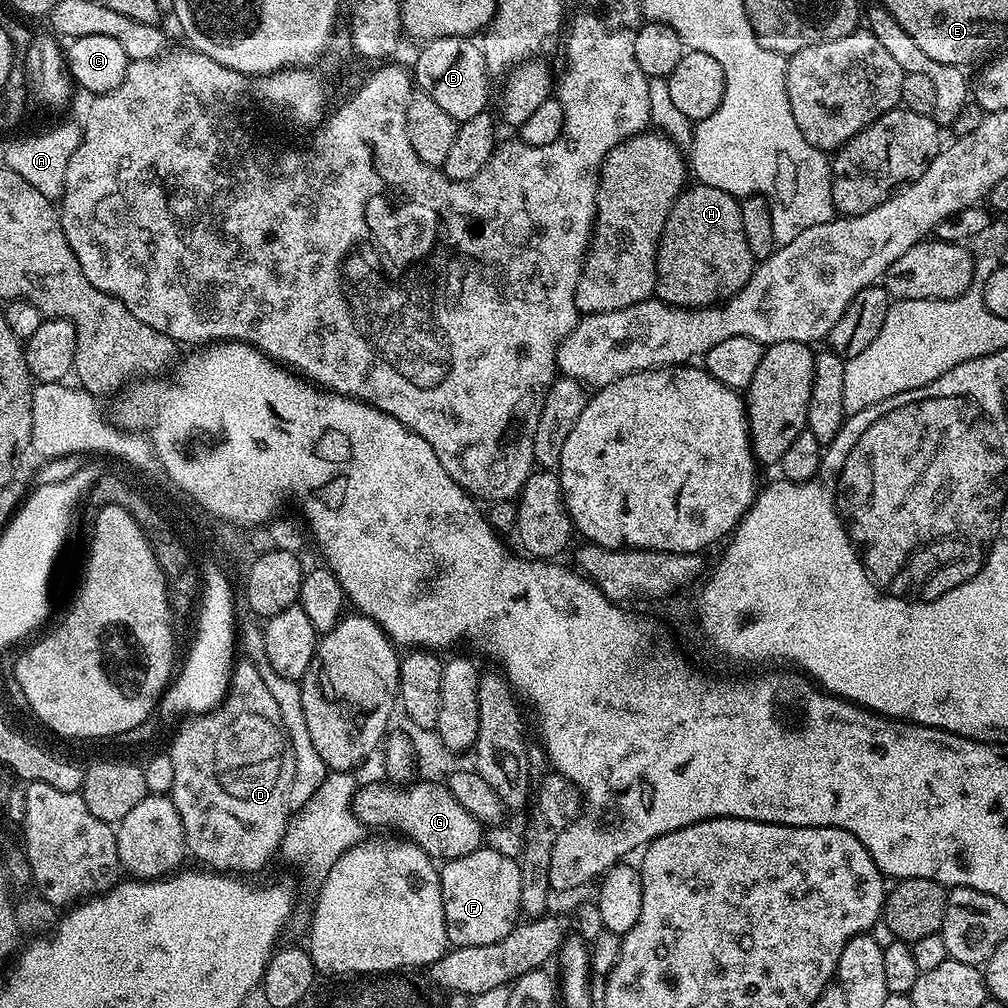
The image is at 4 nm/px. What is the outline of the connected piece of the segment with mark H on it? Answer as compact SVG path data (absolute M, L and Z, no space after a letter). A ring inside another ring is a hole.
M696 182L672 203L656 251L655 295L673 308L707 308L737 296L754 267L742 228L741 201L725 190Z

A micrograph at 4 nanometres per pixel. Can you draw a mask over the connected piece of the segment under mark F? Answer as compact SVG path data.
M482 846L478 850L474 850L470 854L466 854L457 860L447 861L439 869L440 885L442 886L442 902L444 903L444 913L446 914L446 930L448 931L448 939L457 948L462 946L486 946L490 942L498 942L502 938L506 938L506 934L510 934L510 930L515 928L518 921L521 919L520 911L520 866L517 861L505 860L502 854L498 854L498 850Z

